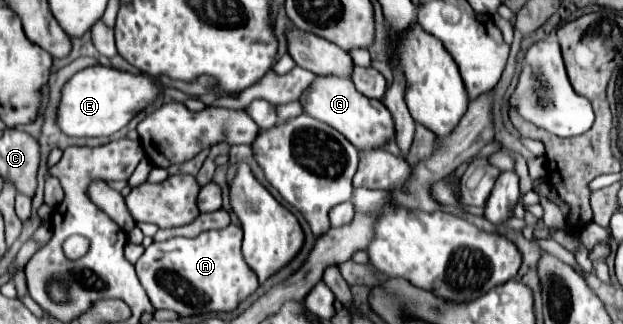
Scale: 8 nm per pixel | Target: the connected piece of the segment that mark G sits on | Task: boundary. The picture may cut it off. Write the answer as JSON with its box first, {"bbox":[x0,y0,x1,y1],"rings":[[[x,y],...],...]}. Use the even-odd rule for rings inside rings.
{"bbox":[300,77,396,151],"rings":[[[316,77],[316,81],[304,91],[300,103],[304,107],[304,113],[340,131],[358,151],[382,149],[396,135],[394,119],[390,111],[384,107],[384,103],[378,99],[366,99],[346,77]]]}

